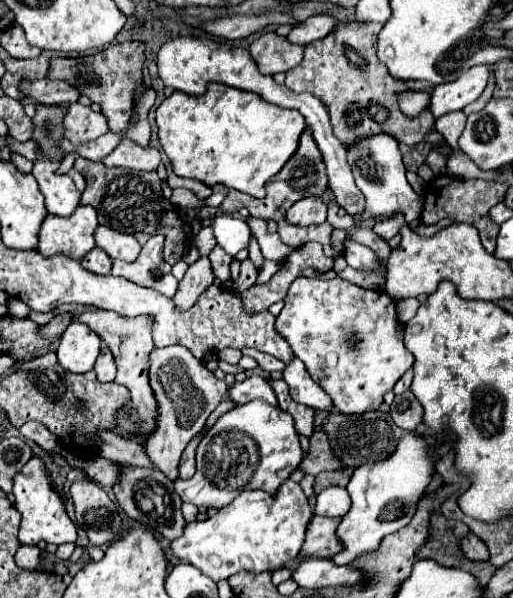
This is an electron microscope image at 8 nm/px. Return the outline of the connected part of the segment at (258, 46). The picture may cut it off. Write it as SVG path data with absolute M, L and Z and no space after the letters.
M263 33L257 41L253 41L249 53L257 61L259 71L265 75L289 71L303 59L301 45L293 45L285 37L277 37L275 33Z

